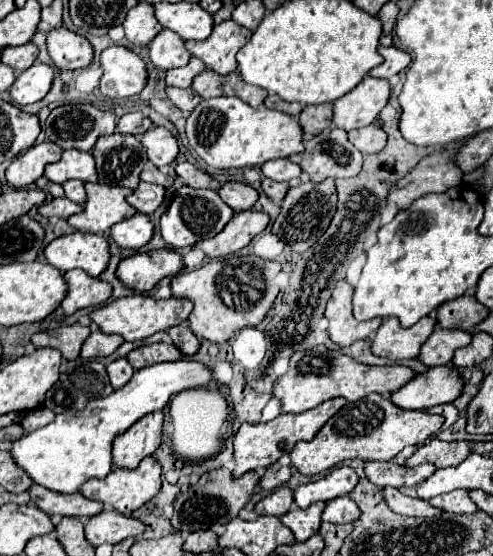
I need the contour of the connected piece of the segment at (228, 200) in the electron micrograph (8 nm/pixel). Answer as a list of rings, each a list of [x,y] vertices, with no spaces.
[[[228,181],[224,183],[220,189],[218,189],[218,195],[222,197],[222,201],[232,207],[236,213],[238,211],[244,211],[244,209],[250,209],[256,199],[258,199],[258,193],[254,187],[246,185],[246,183],[238,183],[238,181]]]

